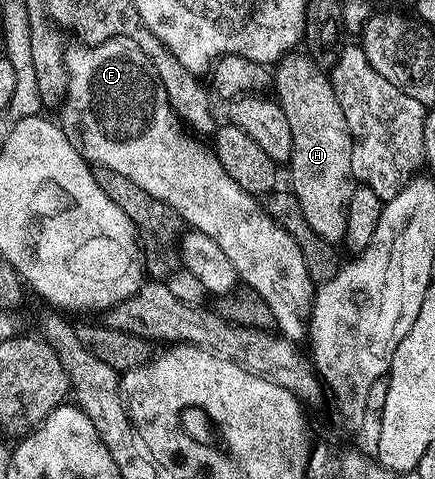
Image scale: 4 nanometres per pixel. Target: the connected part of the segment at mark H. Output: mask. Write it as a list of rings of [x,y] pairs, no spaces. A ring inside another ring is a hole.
[[[291,51],[273,66],[272,93],[288,118],[288,127],[292,127],[292,153],[288,162],[289,188],[300,203],[300,211],[304,211],[304,219],[308,219],[308,227],[312,227],[312,231],[316,231],[320,239],[331,243],[341,242],[346,236],[346,208],[352,192],[350,172],[354,141],[350,137],[344,111],[340,111],[340,103],[336,99],[336,91],[327,70],[321,69],[305,52]]]

